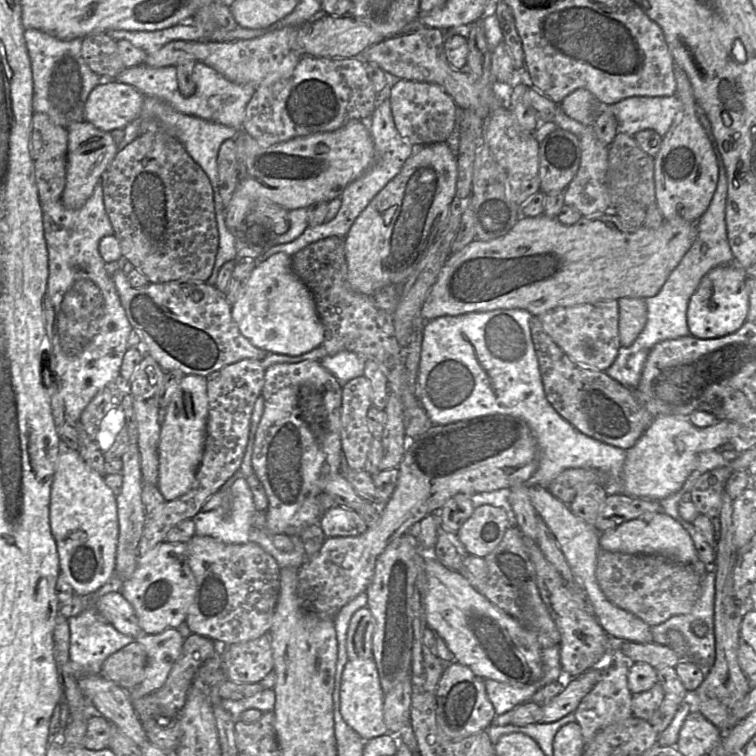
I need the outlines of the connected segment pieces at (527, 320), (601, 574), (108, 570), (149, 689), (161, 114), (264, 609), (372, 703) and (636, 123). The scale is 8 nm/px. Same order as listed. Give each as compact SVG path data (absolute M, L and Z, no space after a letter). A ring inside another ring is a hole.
M498 309L487 312L470 312L457 316L443 316L431 321L427 321L422 329L421 356L416 379L417 398L419 399L421 405L425 409L428 417L434 425L446 425L459 421L498 414L510 415L524 420L530 427L535 437L539 453L539 466L537 471L531 478L530 484L536 484L543 488L547 488L549 484L566 469L597 469L609 475L609 482L607 482L603 486L608 495L624 494L625 491L622 484L622 472L627 450L606 444L583 434L574 426L572 426L569 422L563 419L548 402L543 388L538 358L532 342L531 317L533 316L528 311L522 309Z
M600 549L596 578L604 595L617 607L640 618L650 627L664 623L672 616L691 611L702 591L706 568L702 561L681 564L658 554L627 554Z
M62 449L54 474L49 507L49 521L57 545L60 574L72 586L77 595L96 591L113 575L119 534L116 495L104 482L104 476L88 466L78 450Z
M175 628L158 634L142 632L136 639L147 654L147 665L142 682L129 691L131 701L147 696L161 688L178 659L184 638Z
M145 96L140 117L129 123L123 129L124 137L121 142L118 143L119 150L123 149L140 136L140 125L143 119L157 119L166 125L171 132L175 133L176 138L183 144L187 153L208 176L214 192L214 204L216 211L215 192L219 191L217 167L218 152L221 145L228 139L234 139L240 129L224 126L216 122L211 122L199 117L180 113L163 100L152 96Z
M194 535L188 542L188 562L196 579L196 594L185 619L190 631L212 639L217 646L256 639L269 632L280 593L280 567L259 544L229 544L211 536Z
M373 658L349 659L342 673L340 712L348 726L365 741L388 734L383 718L384 698Z
M676 95L662 97L634 96L603 106L603 110L610 110L618 121L618 133L634 136L637 132L651 129L663 138L670 129L675 116L681 107L681 101Z

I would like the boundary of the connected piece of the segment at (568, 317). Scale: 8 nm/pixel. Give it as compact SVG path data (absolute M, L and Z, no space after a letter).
M618 300L559 307L539 317L545 333L574 362L592 370L605 371L615 361L621 347Z

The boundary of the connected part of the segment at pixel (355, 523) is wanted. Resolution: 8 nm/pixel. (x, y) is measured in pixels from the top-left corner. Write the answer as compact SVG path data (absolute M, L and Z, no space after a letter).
M340 505L324 512L319 525L326 538L358 536L368 529L358 512Z

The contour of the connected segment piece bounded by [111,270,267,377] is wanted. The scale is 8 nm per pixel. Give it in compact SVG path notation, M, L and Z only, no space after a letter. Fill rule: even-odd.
M113 271L111 277L117 289L121 304L126 312L126 316L141 340L141 348L144 353L151 355L165 371L179 370L184 375L198 375L207 377L210 374L222 369L225 366L239 362L243 359L257 359L262 361L267 352L255 347L246 337L244 337L237 324L231 316L231 304L227 301L225 294L221 293L214 285L207 282L181 281L175 280L165 283L150 283L144 288L134 288L129 283L128 278L122 271Z

